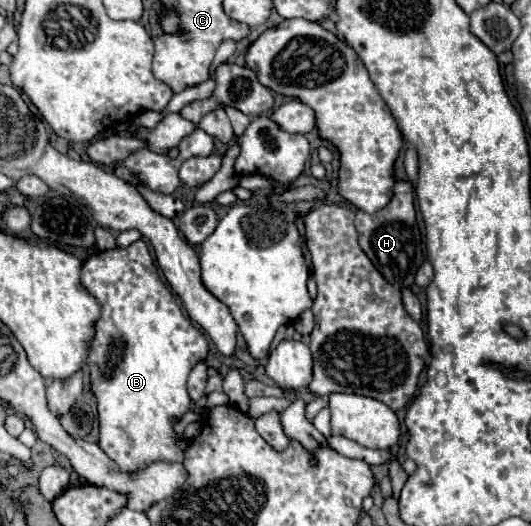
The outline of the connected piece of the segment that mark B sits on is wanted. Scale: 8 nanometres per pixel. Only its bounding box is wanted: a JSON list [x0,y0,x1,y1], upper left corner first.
[82,241,208,473]

